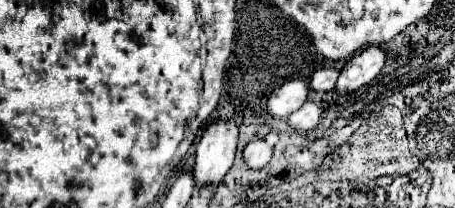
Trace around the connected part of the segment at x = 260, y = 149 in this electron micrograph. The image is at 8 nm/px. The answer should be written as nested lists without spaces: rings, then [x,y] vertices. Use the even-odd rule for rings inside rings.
[[[253,139],[253,141],[243,149],[243,159],[245,159],[247,167],[253,169],[253,171],[263,169],[263,167],[269,163],[271,155],[273,155],[273,149],[271,149],[269,145],[265,145],[263,139]]]

